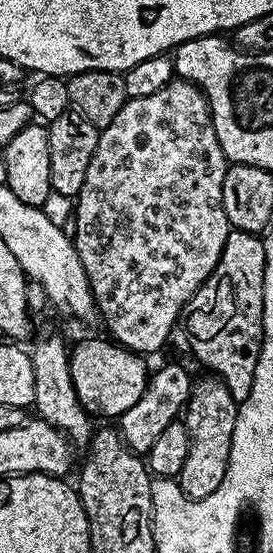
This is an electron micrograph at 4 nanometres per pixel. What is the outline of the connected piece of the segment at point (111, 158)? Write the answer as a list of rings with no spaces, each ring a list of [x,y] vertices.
[[[174,79],[172,84],[163,86],[163,90],[155,90],[155,94],[147,94],[147,98],[126,100],[123,110],[115,114],[115,122],[111,126],[100,129],[97,137],[97,149],[91,154],[91,166],[87,166],[87,174],[83,178],[81,192],[75,197],[75,215],[71,220],[71,239],[77,247],[79,262],[83,262],[83,270],[87,270],[87,282],[93,291],[93,303],[96,315],[101,315],[110,337],[123,348],[138,354],[157,352],[169,340],[173,327],[178,327],[187,302],[205,284],[205,280],[215,270],[219,258],[223,254],[223,246],[229,233],[229,219],[223,210],[223,178],[227,161],[219,146],[219,138],[215,134],[213,116],[209,112],[209,102],[204,92],[196,84],[187,80]]]

